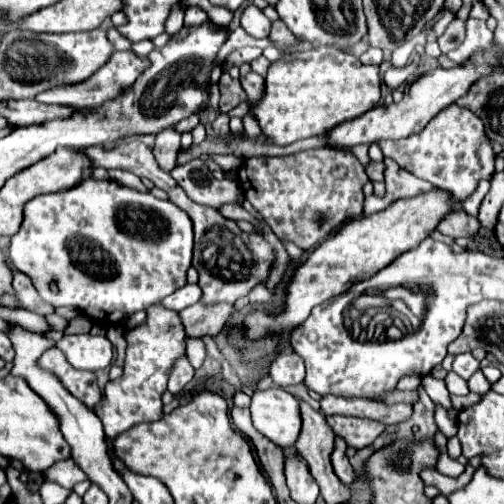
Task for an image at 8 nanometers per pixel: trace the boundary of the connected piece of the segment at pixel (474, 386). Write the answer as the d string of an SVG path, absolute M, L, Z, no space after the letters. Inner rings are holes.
M478 371L478 373L474 373L468 380L468 388L470 391L484 395L491 389L491 384L484 377L484 373Z

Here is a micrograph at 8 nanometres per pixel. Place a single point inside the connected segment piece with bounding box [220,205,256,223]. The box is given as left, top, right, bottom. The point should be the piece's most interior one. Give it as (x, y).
(234, 212)

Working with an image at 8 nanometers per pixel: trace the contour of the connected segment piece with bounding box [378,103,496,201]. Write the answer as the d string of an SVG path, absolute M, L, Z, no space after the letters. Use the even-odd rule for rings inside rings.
M456 103L442 109L442 113L438 113L418 135L398 141L378 141L378 145L384 157L392 157L398 165L434 187L452 191L460 201L476 189L480 179L490 179L494 173L496 155L484 133L482 121L470 113L470 109L462 109Z

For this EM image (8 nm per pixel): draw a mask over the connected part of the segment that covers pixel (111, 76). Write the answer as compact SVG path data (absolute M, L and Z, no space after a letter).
M132 51L112 53L110 61L106 65L102 65L102 69L98 69L98 73L94 73L94 77L88 77L86 81L80 81L80 85L56 85L54 89L46 89L46 91L36 95L36 101L46 103L46 105L66 105L66 107L74 107L74 109L96 109L104 101L118 97L124 91L124 87L132 85L136 81L136 77L148 65L150 63L146 59L136 57Z

